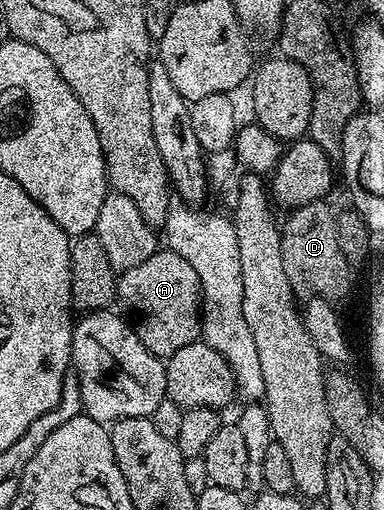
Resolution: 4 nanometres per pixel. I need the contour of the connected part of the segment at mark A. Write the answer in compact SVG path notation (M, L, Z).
M160 248L145 263L129 267L129 271L118 274L117 297L129 312L135 316L135 334L145 343L153 356L160 359L171 357L181 347L200 340L201 337L201 283L193 263L181 259L169 248Z

